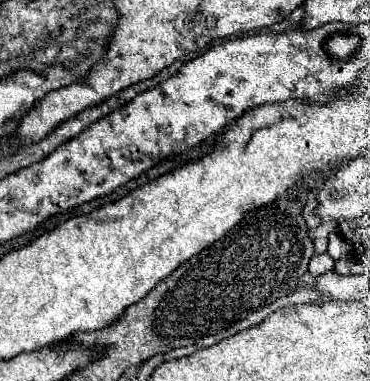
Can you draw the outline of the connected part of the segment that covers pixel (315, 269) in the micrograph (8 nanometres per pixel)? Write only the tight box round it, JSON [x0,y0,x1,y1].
[308,254,335,276]

